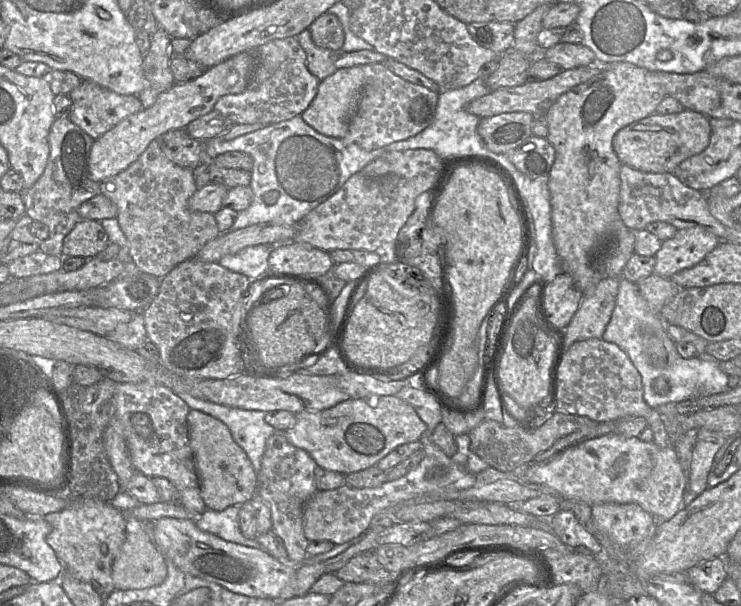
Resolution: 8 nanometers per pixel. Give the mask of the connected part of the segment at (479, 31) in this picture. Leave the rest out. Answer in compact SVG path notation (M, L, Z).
M474 22L467 24L472 38L481 46L502 55L513 46L515 23L511 22Z

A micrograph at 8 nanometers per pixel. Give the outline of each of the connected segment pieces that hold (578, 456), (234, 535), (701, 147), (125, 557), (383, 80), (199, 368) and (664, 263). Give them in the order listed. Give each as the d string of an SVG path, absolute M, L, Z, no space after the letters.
M617 433L605 434L595 438L588 439L577 445L567 448L566 450L562 451L560 454L556 455L554 458L545 463L534 463L532 461L524 467L520 467L520 470L515 471L519 471L520 478L525 481L549 486L552 489L558 491L562 496L566 498L576 499L585 502L590 506L601 503L638 504L643 510L648 512L650 515L652 515L659 521L670 520L682 509L683 495L686 487L685 473L673 446L669 446L667 448L660 448L654 443L654 441L644 442L640 440L639 437L624 437Z
M240 505L229 506L222 511L206 509L195 523L200 530L212 533L226 541L265 551L265 547L256 539L246 538L242 534L239 511Z
M683 110L680 113L653 113L620 129L613 137L613 148L622 164L642 172L674 173L690 157L706 150L711 140L709 118L701 113Z
M129 519L126 523L126 539L112 564L112 579L117 590L144 589L158 586L166 579L165 557L150 537L150 526L143 521Z
M383 63L360 66L364 71L365 84L357 110L349 121L346 135L342 138L344 144L356 144L364 150L371 151L406 140L432 124L439 98L437 92L404 80Z
M197 257L178 264L161 279L157 296L142 313L148 339L160 350L161 364L175 375L190 379L225 379L244 374L244 366L237 346L237 333L243 318L241 297L251 279L229 270L219 263L204 262Z
M694 226L677 231L655 255L654 273L670 279L675 273L693 267L716 249L721 240L707 228Z

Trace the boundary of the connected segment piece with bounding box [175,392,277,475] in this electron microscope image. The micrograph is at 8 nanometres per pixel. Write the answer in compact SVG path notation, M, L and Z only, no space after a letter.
M185 392L175 394L185 401L190 409L209 414L225 423L258 475L267 440L277 431L265 421L266 412L220 405Z

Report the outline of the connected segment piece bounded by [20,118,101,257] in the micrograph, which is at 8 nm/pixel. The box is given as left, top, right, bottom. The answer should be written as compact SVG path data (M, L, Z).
M56 118L53 125L51 126L51 129L48 135L50 155L49 155L48 163L45 168L45 171L32 187L28 189L24 189L24 185L23 185L23 190L20 193L22 194L22 197L23 197L27 216L33 221L39 221L39 222L44 223L49 228L49 237L45 241L41 242L41 245L40 245L40 250L44 252L45 254L63 257L63 242L64 242L65 237L72 231L76 223L82 220L80 219L79 214L78 214L79 206L83 202L87 201L88 199L101 194L100 183L93 181L89 176L89 157L90 157L90 152L91 152L93 142L94 140L86 132L84 132L81 128L79 128L76 124L74 124L70 120L70 118Z

